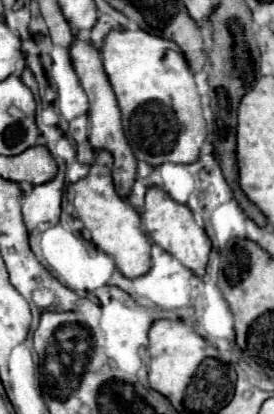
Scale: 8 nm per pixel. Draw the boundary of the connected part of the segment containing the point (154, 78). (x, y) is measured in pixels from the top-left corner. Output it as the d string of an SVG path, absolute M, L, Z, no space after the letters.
M113 29L103 41L101 57L103 57L105 71L109 75L109 81L113 85L113 91L117 95L121 115L123 115L123 129L135 157L153 167L163 165L167 161L171 163L197 161L201 143L207 137L207 129L201 113L201 99L197 93L193 71L189 69L189 63L183 57L183 51L173 41L151 35L143 29L135 29L135 31Z

